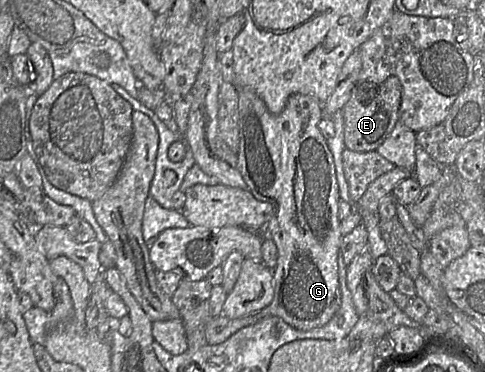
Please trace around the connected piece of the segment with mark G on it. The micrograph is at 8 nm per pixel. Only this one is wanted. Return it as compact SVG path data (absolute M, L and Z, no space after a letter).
M238 90L239 146L237 169L246 188L260 201L273 206L273 215L262 236L271 238L277 246L277 263L273 270L274 296L268 306L257 313L241 318L227 318L222 314L212 317L205 329L208 344L224 342L232 334L267 317L279 317L288 325L301 331L309 331L328 323L341 303L338 253L342 239L339 219L339 186L333 154L327 140L318 128L323 117L323 103L311 95L294 93L289 96L279 114L271 113L264 101L253 91Z

